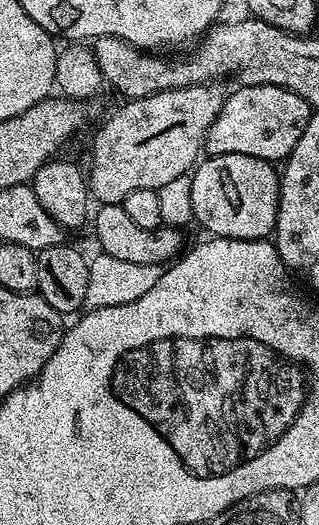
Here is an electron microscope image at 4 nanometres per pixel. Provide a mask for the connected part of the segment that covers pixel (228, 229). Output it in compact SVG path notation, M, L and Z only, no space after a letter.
M251 155L206 156L191 173L193 221L215 237L248 241L268 238L277 227L278 184L278 170L263 159Z

